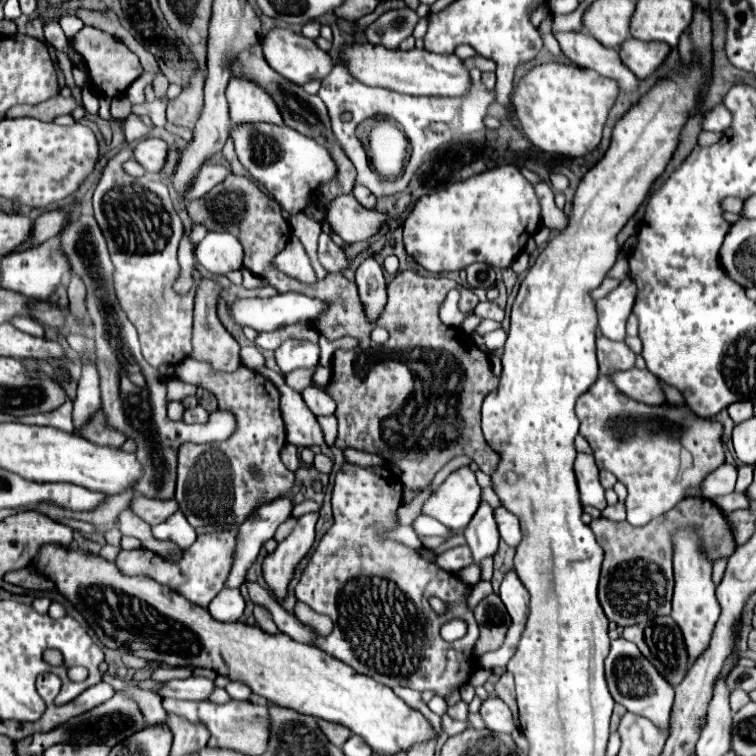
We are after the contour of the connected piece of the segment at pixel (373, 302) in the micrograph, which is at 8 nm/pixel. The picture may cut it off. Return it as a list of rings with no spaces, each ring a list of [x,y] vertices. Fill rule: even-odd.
[[[366,258],[360,262],[356,270],[356,286],[366,308],[368,320],[376,320],[376,316],[384,308],[386,300],[386,282],[382,276],[382,266],[374,258]]]

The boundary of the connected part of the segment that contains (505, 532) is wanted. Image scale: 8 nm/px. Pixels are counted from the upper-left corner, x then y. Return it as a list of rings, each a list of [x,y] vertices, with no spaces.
[[[504,506],[496,508],[494,510],[494,518],[496,518],[496,524],[498,524],[498,532],[502,536],[502,540],[508,544],[508,546],[518,546],[520,542],[520,524],[518,524],[518,518],[508,512]]]

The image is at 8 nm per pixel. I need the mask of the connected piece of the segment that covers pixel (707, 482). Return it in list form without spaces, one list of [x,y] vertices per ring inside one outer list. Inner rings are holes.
[[[722,464],[704,478],[702,496],[712,500],[712,496],[722,496],[732,492],[734,484],[736,484],[736,468],[732,464]]]

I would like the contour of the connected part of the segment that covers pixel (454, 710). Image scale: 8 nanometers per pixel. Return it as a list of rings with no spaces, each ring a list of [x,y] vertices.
[[[460,700],[458,704],[450,706],[446,714],[448,714],[450,718],[454,718],[454,720],[468,720],[468,704]]]

